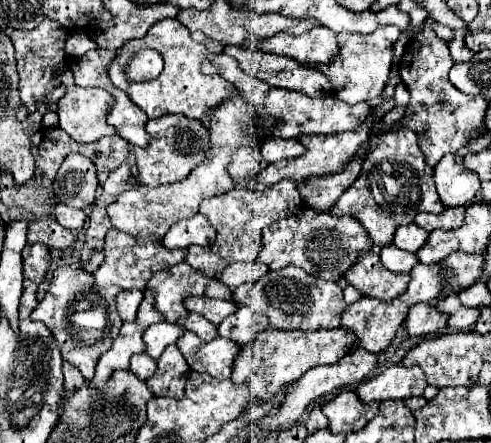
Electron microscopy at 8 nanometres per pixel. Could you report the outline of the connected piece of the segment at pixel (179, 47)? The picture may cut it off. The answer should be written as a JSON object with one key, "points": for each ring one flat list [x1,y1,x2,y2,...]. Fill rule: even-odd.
{"points":[[166,18,166,20,160,20,156,22,148,34,144,38,138,38,138,40,130,40,128,44,124,44,122,48,116,50,116,58,112,60,112,64,108,66,110,68,110,80,116,88,124,90,130,100,148,114,148,118,160,118,162,112,164,114,184,114,188,118,202,118,208,110,220,106,224,100,228,100,228,96,232,96,234,92,234,86,230,82,226,82,222,76,216,76,216,74,202,74,200,72,200,66,202,62,208,60,208,54,220,54,224,50,224,46,216,44,214,40,206,40,204,44,198,44,192,40,190,36,190,30,180,24,176,18],[142,48,154,48,162,54,164,58,164,70,158,78,150,80,150,82,142,82,142,84,136,84,136,82,128,82,122,68,124,64,136,54,140,52]]}

